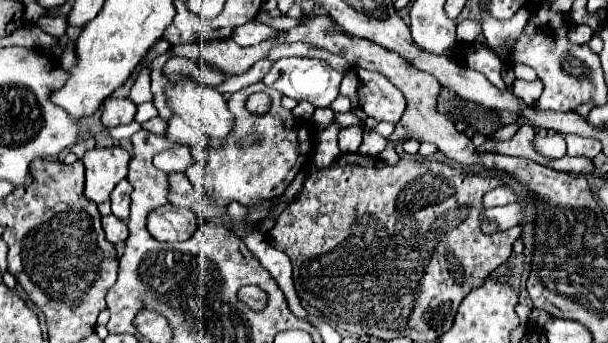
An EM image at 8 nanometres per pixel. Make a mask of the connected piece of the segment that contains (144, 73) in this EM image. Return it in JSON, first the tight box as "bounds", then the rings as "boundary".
{"bounds":[129,68,153,104],"boundary":[[[143,68],[131,88],[131,94],[129,94],[129,100],[133,100],[135,104],[143,104],[147,100],[153,98],[151,90],[149,90],[149,84],[151,84],[151,70],[149,68]]]}

